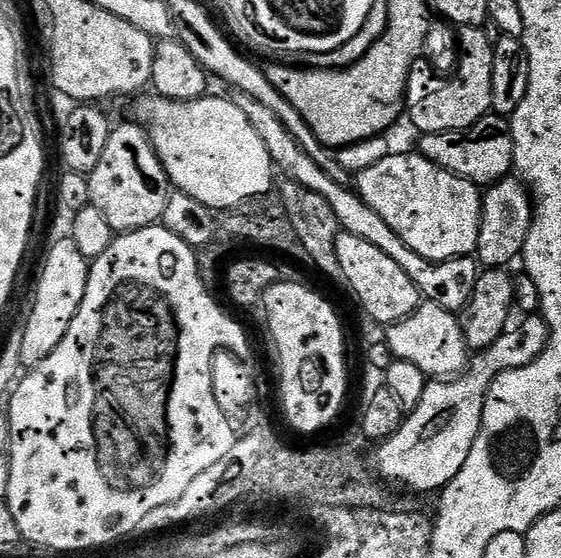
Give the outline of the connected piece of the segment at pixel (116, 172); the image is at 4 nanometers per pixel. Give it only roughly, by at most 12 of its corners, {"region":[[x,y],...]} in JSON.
{"region":[[117,125],[87,175],[113,235],[163,219],[168,173],[139,125]]}

